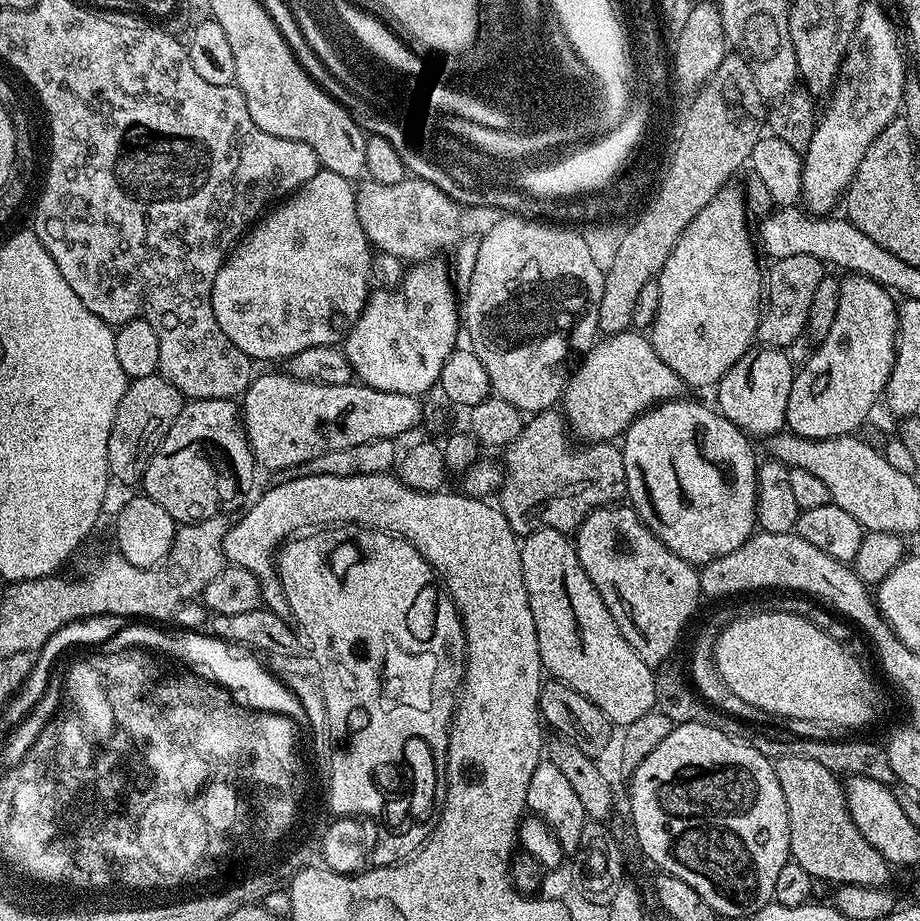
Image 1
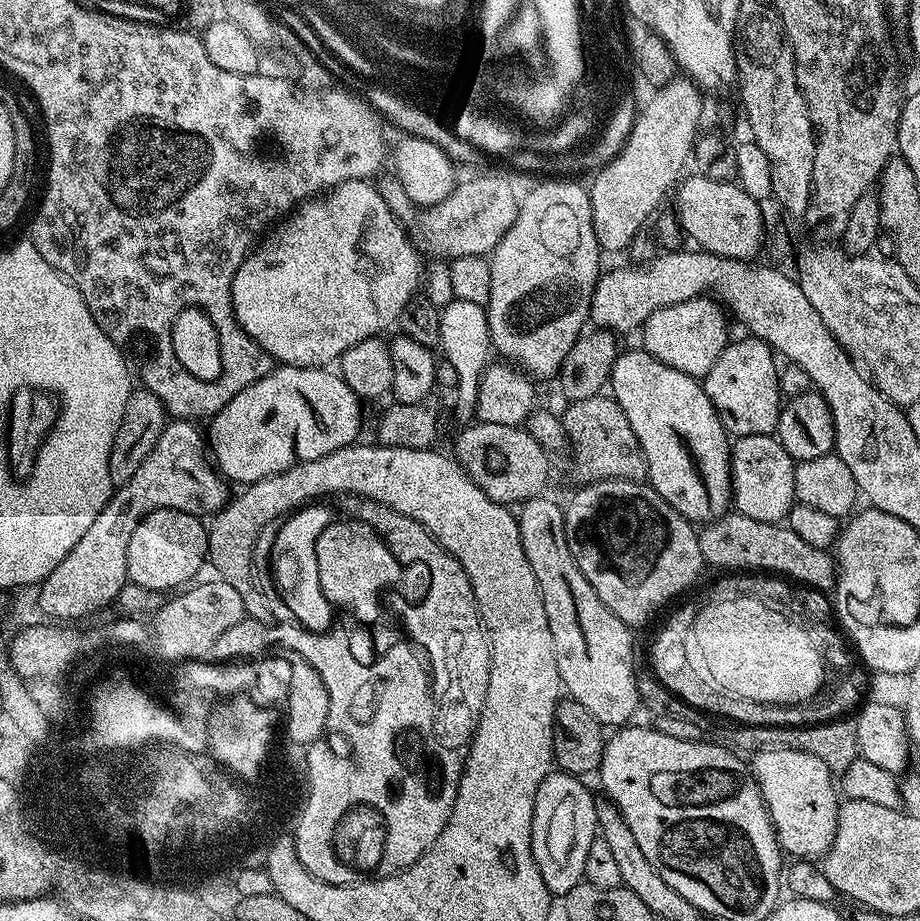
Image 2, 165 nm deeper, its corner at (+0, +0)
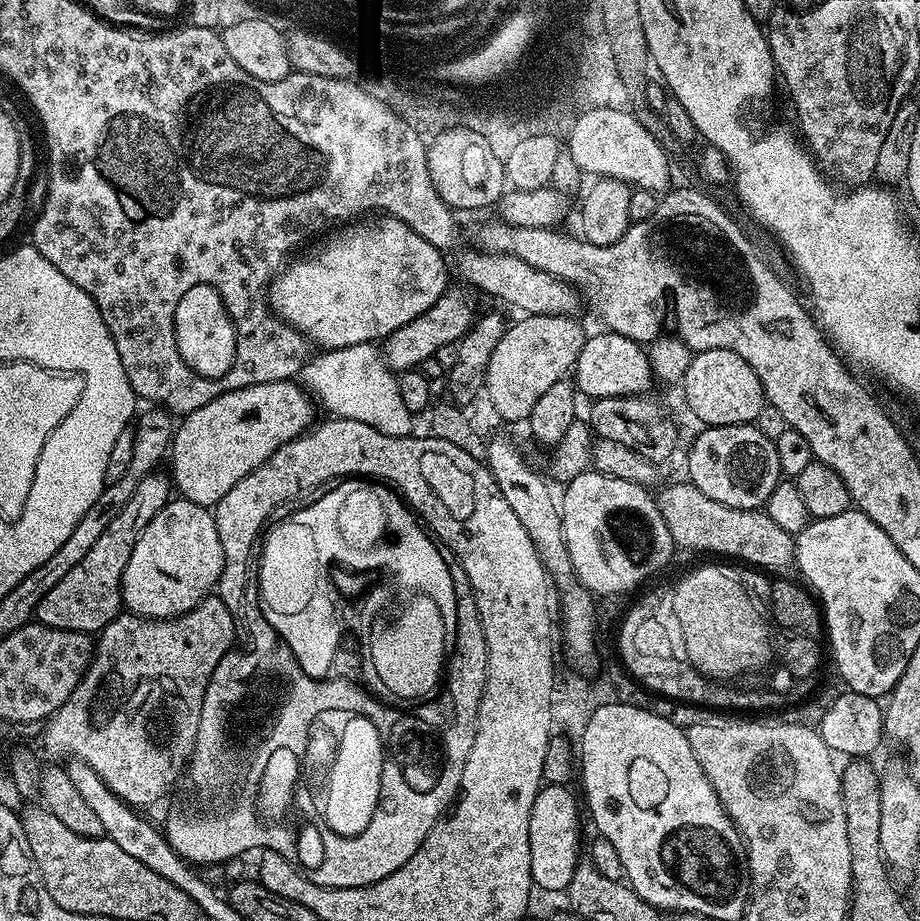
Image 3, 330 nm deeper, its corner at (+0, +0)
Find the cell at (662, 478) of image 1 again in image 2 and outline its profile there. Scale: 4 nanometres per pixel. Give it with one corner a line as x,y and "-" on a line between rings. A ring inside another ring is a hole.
637,350
637,352
621,351
617,355
614,366
612,367
612,379
610,381
610,395
613,400
618,402
618,406
622,406
622,414
626,414
626,422
630,426
630,430
634,430
634,438
640,444
640,452
644,456
644,461
648,467
647,483
657,494
662,497
668,505
672,507
678,514
682,514
688,520
695,522
697,525
704,526
711,521
715,521
724,516
729,511
730,501
732,498
732,463
730,457
730,436
725,432
724,424
720,420
720,416
714,410
714,406
710,402
710,398
706,394
706,390
701,381
694,376
687,376
678,370
674,370
670,366
666,366
662,362
658,362
650,353

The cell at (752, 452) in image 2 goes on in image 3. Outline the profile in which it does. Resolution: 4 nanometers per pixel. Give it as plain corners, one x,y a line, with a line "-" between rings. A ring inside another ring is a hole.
755,423
735,424
734,426
708,426
692,440
692,449
688,452
687,479
707,498
720,502
723,506
740,508
742,511
763,509
767,505
770,494
774,494
774,486
782,482
782,473
778,466
778,450
776,441
767,436

